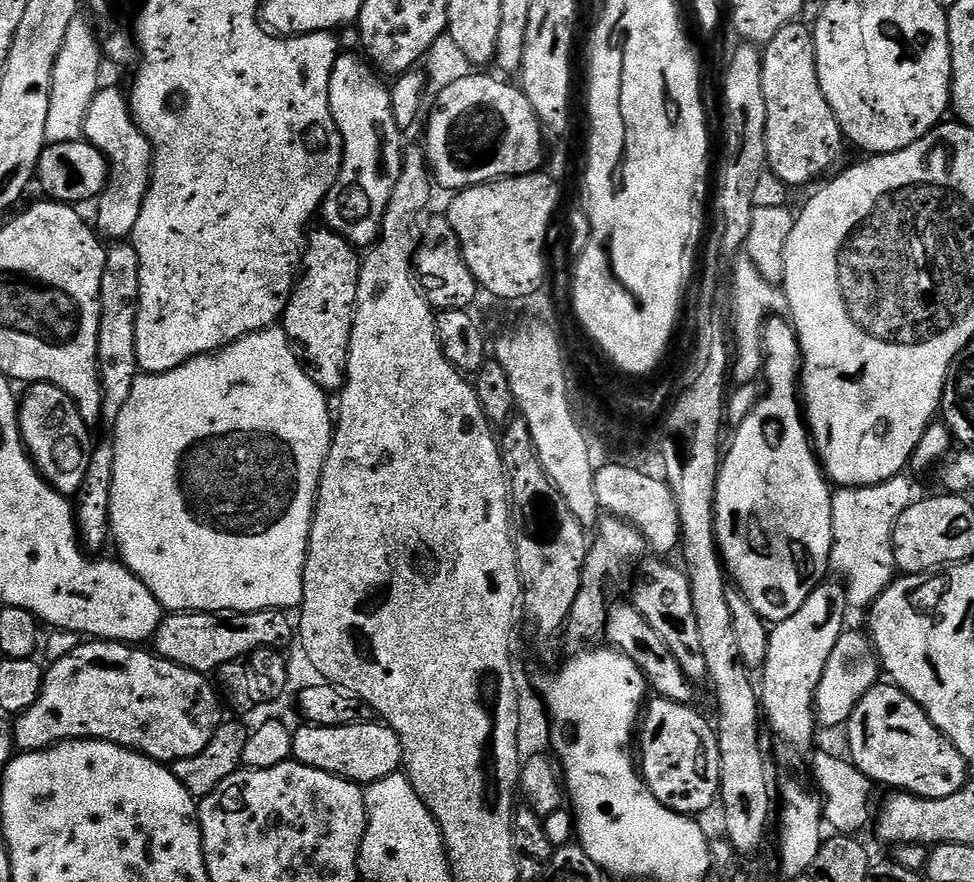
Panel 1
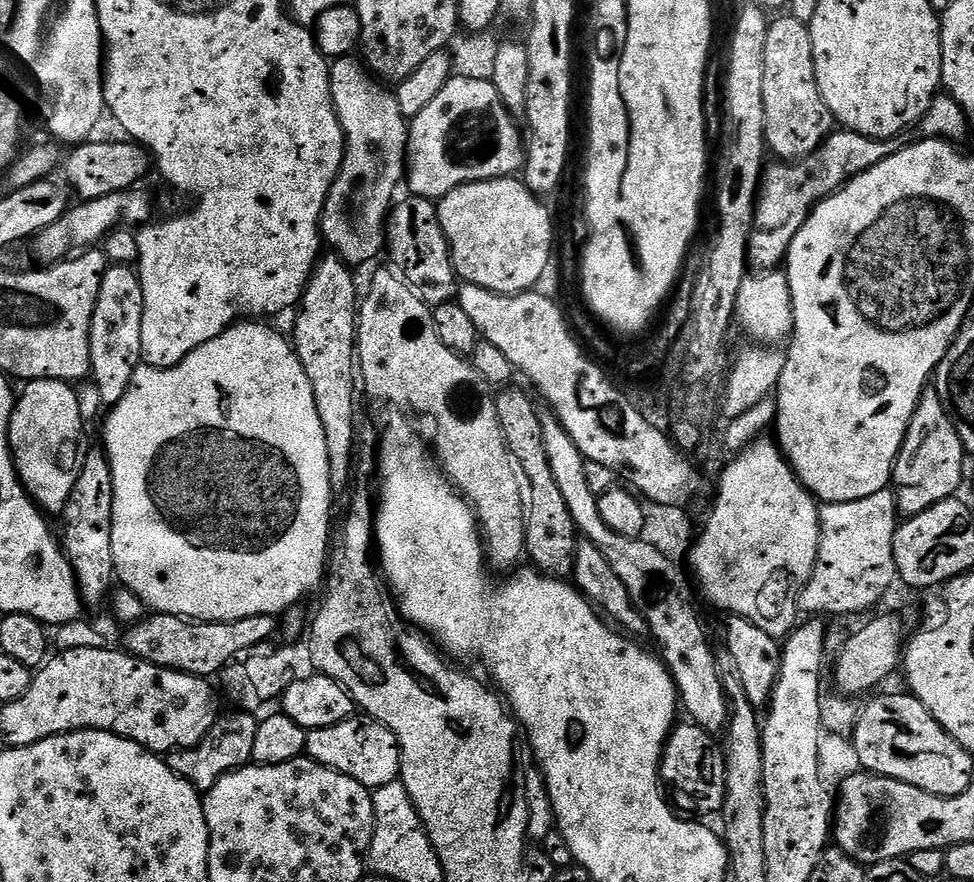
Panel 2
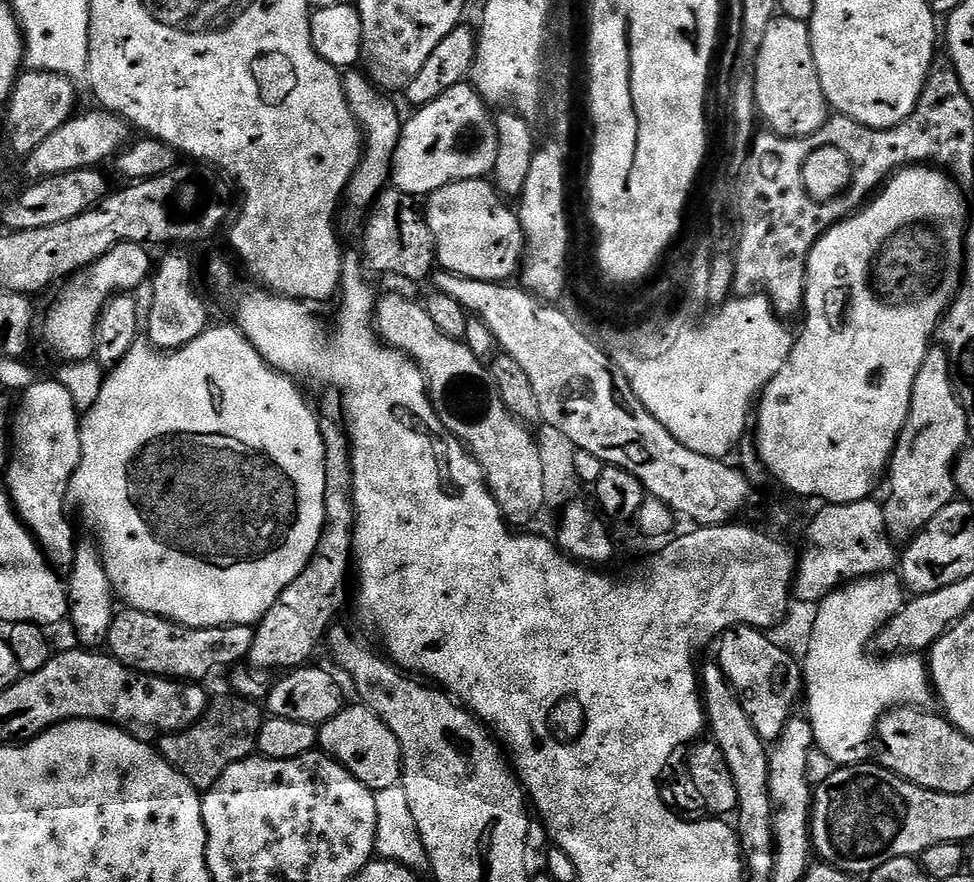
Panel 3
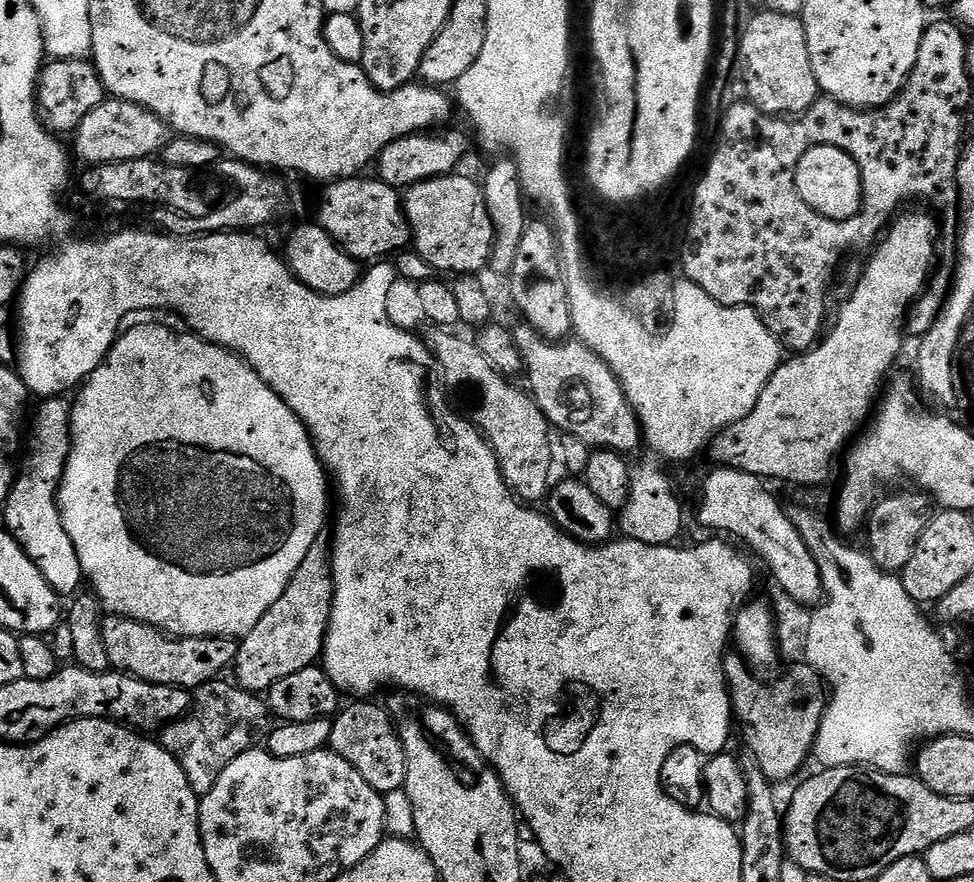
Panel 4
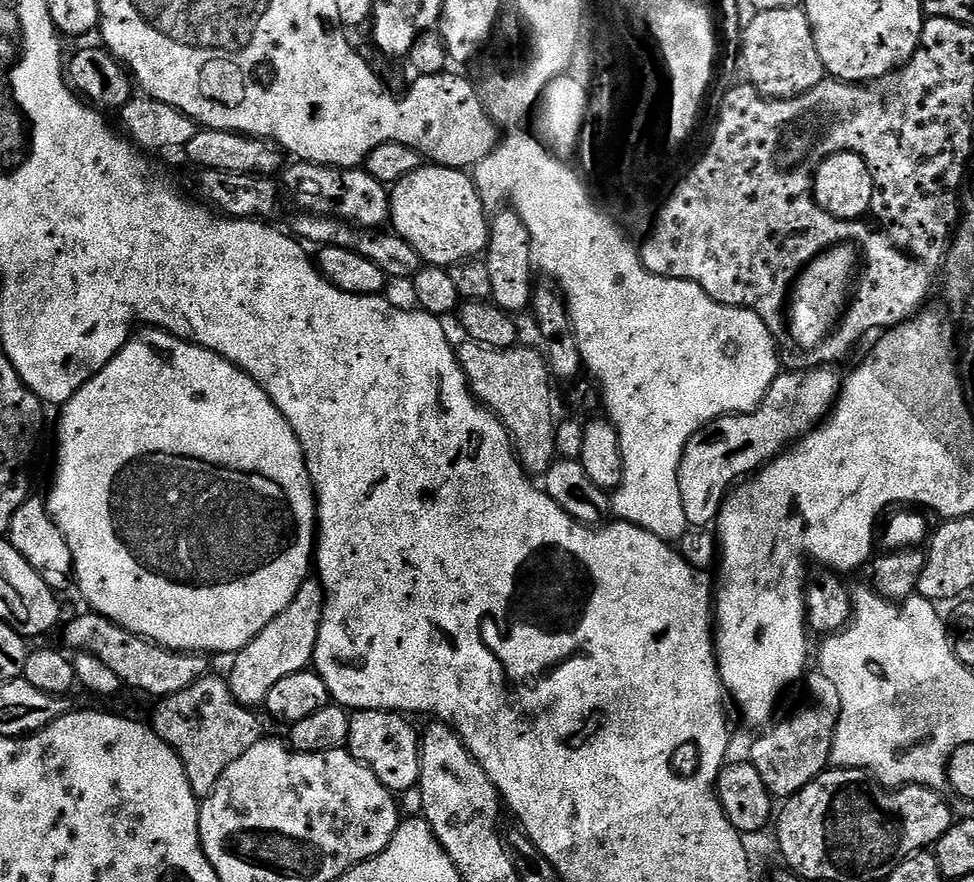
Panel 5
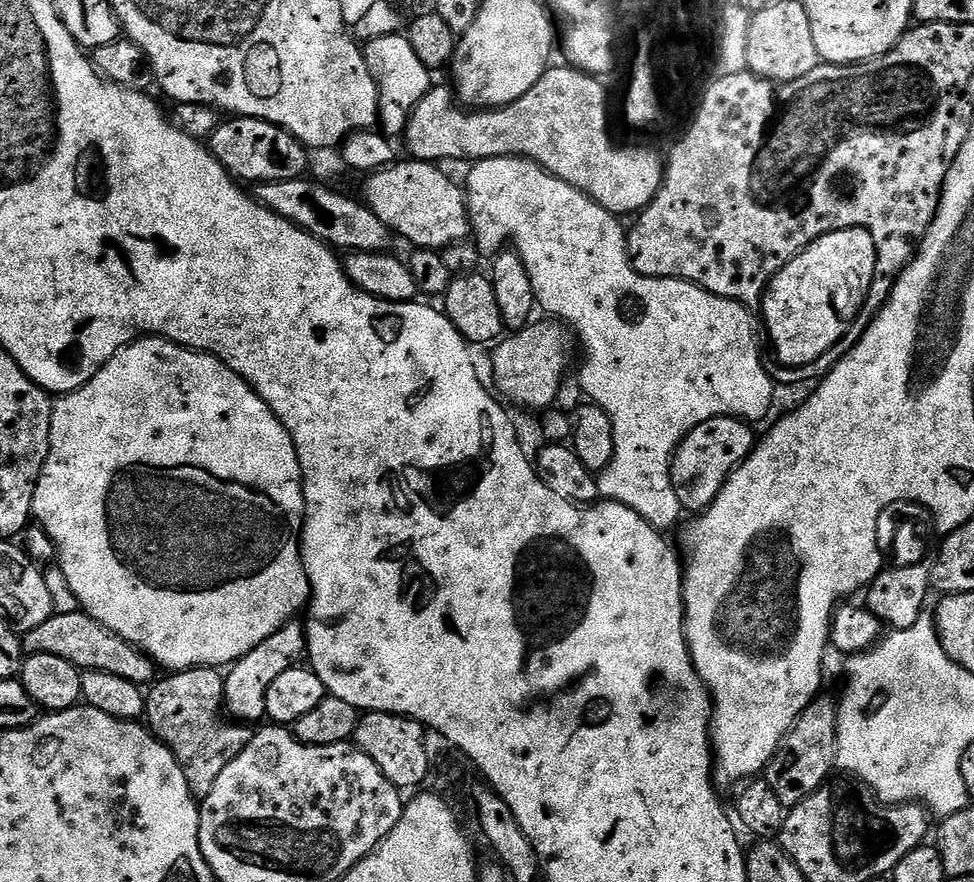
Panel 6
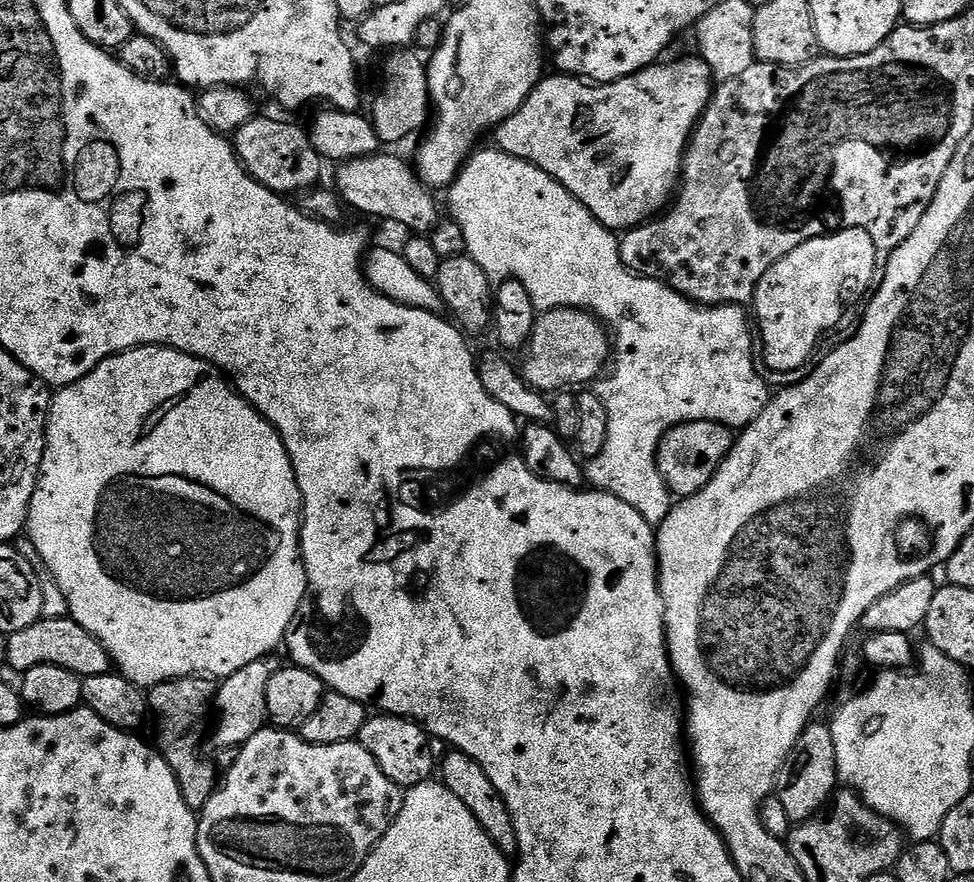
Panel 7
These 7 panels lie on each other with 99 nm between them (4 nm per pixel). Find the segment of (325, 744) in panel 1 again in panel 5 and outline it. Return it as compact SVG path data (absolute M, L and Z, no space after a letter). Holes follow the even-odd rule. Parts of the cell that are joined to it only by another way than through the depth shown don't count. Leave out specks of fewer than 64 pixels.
M356 710L350 716L348 751L362 762L393 794L403 794L420 782L420 736L412 729L411 719L398 712L382 710Z

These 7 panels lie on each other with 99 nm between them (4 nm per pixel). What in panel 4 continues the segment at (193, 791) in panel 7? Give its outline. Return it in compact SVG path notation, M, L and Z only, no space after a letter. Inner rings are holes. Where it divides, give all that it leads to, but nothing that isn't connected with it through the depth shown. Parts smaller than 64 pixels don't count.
M223 679L212 680L209 684L195 689L194 703L188 715L181 716L173 724L169 724L158 736L159 743L163 744L164 749L170 754L174 754L174 758L182 766L190 786L201 798L210 794L210 790L214 790L214 782L218 782L218 778L222 778L222 770L226 770L226 766L230 766L230 762L234 762L234 758L257 747L267 737L274 724L274 717L268 711L267 703L257 693L248 692L245 688L232 682L224 683Z

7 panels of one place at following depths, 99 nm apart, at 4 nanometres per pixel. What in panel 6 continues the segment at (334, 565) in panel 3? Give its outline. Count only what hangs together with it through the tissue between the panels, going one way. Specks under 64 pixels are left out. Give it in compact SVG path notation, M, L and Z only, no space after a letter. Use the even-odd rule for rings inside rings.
M296 623L283 624L278 631L270 634L270 638L266 638L266 642L250 650L250 654L246 654L227 669L224 677L224 708L233 721L253 722L252 720L265 719L266 690L270 690L270 682L274 682L278 674L297 667L306 652L305 625Z

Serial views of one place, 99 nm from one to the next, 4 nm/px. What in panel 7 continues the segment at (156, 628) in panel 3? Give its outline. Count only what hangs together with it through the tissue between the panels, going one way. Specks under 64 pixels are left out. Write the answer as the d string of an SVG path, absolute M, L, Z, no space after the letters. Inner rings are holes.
M68 616L62 618L41 618L35 620L26 630L18 630L8 637L8 663L16 674L26 670L34 670L34 666L62 666L62 670L70 670L82 678L94 674L106 674L113 667L108 651L90 634L90 630L82 630L78 622Z

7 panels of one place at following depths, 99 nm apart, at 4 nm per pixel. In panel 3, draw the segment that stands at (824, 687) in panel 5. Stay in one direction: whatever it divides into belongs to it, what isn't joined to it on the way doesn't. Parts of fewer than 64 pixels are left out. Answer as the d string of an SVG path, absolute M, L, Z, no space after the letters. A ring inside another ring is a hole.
M748 624L726 630L718 641L719 648L720 669L730 682L738 702L742 702L742 710L746 710L746 718L750 718L750 726L758 730L765 742L774 742L797 711L796 703L799 700L801 703L804 692L801 661L774 646L761 629L751 628Z

